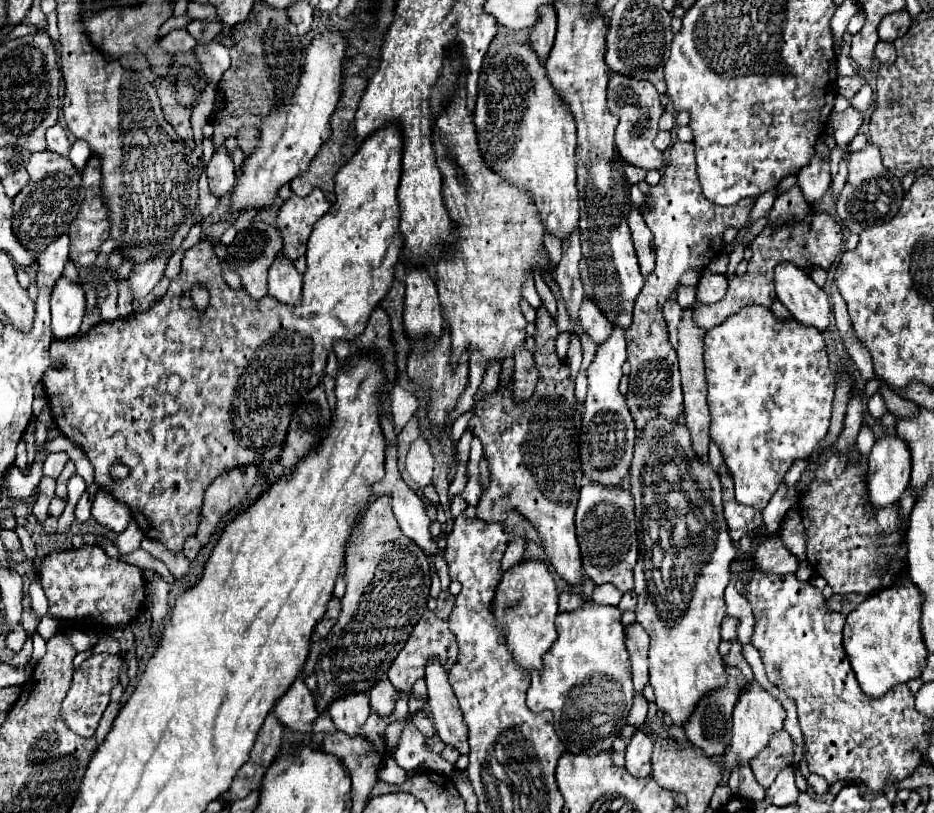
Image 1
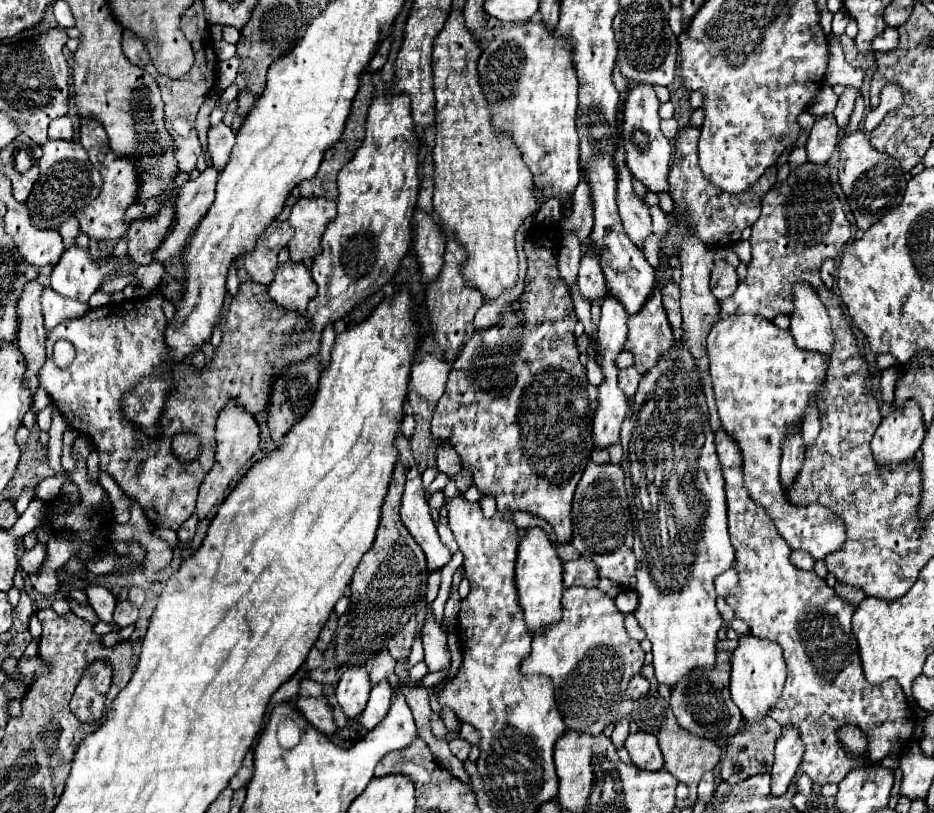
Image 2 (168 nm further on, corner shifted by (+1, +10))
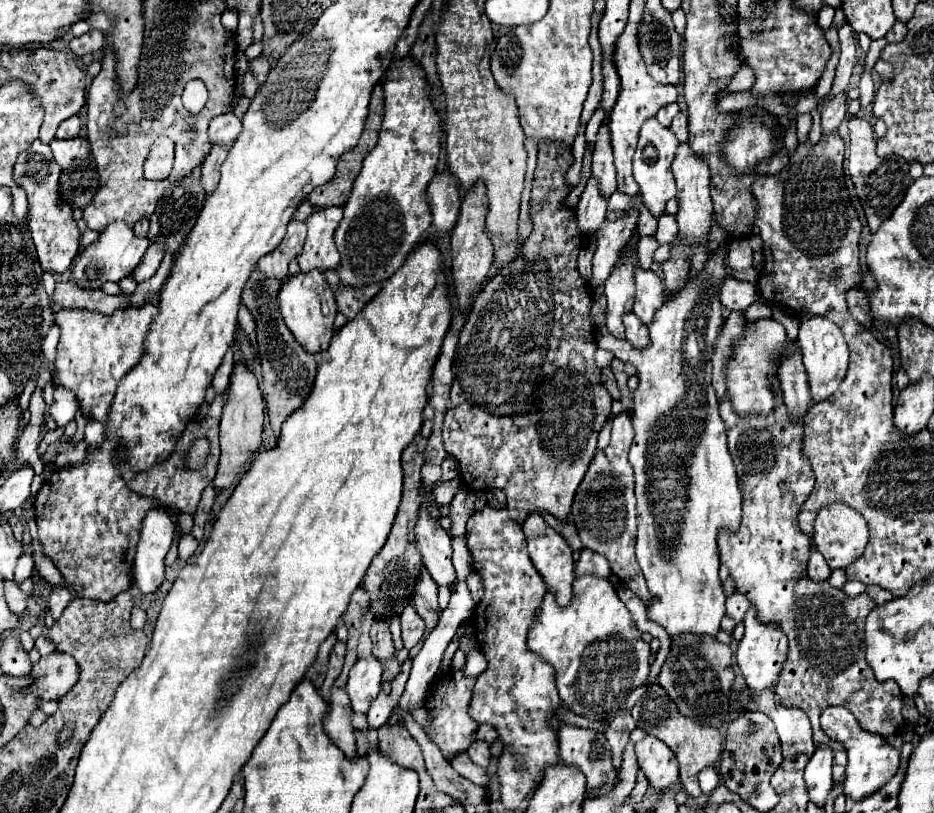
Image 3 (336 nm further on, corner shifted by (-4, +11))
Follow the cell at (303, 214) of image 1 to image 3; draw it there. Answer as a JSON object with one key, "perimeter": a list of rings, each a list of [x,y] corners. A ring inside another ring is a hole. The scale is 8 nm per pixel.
{"perimeter":[[[314,207],[314,213],[306,219],[308,237],[304,243],[302,253],[298,255],[300,271],[324,271],[334,269],[340,261],[336,245],[334,245],[334,231],[342,219],[342,207]]]}

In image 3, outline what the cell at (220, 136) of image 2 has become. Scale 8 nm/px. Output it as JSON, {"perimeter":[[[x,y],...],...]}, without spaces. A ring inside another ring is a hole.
{"perimeter":[[[222,113],[210,121],[208,137],[212,145],[232,147],[242,131],[242,121],[234,113]]]}

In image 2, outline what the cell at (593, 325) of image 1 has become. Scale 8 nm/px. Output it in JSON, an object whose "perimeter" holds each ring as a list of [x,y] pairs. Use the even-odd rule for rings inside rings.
{"perimeter":[[[589,248],[579,264],[579,278],[577,278],[579,288],[581,294],[589,300],[605,296],[605,276],[601,274],[601,264],[597,262],[597,258],[599,258],[597,250]]]}

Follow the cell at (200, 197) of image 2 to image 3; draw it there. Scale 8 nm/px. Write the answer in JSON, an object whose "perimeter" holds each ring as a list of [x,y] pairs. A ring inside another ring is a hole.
{"perimeter":[[[216,145],[206,155],[206,159],[202,163],[202,175],[200,175],[200,183],[202,183],[202,189],[206,191],[206,195],[210,195],[218,185],[220,167],[222,167],[226,155],[228,155],[228,149],[222,149],[222,147],[216,147]]]}

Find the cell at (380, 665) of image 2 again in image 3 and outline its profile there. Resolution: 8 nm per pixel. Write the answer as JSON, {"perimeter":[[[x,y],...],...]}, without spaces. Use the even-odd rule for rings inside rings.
{"perimeter":[[[374,621],[372,629],[370,629],[370,637],[372,637],[372,643],[374,643],[374,657],[380,663],[386,663],[388,659],[392,659],[396,649],[394,649],[394,641],[392,641],[388,623]]]}

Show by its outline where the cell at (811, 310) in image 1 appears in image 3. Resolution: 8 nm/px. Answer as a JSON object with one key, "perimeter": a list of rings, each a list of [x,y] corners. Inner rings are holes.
{"perimeter":[[[808,317],[808,319],[800,321],[796,343],[800,347],[802,361],[804,361],[804,367],[808,373],[812,403],[830,397],[844,381],[846,367],[848,367],[848,347],[846,347],[846,341],[842,337],[842,331],[838,329],[838,325],[834,325],[826,317]]]}

